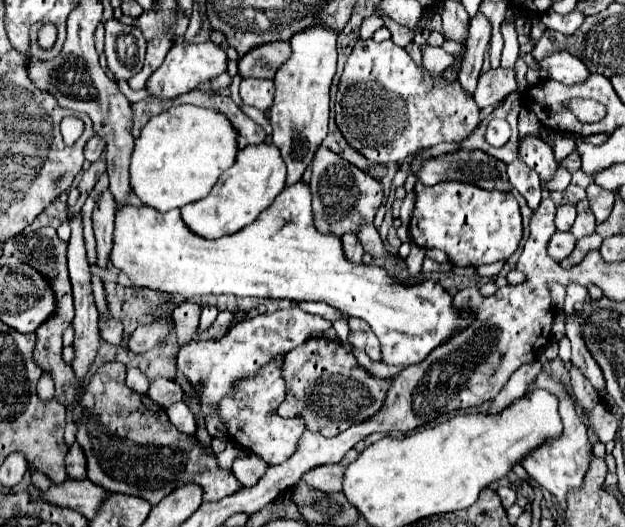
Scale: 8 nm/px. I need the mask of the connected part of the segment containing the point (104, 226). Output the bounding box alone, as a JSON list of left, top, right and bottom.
[91,189,117,269]

